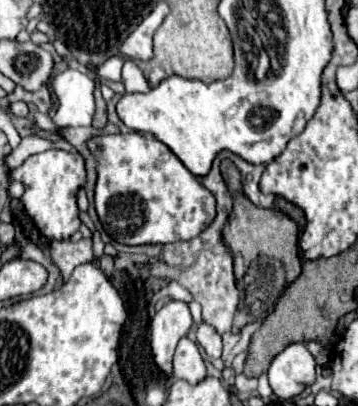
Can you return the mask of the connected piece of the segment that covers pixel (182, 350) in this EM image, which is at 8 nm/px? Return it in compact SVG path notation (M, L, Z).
M183 338L177 346L175 360L173 360L173 372L175 372L175 378L187 380L189 384L197 384L207 376L207 368L199 354L199 348L189 338Z

